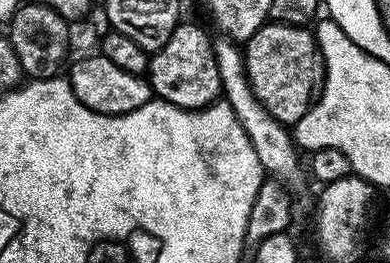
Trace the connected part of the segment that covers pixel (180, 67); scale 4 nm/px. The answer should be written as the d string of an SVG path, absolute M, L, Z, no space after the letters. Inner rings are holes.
M179 22L172 30L172 38L150 57L148 81L154 87L153 95L178 108L197 110L207 108L222 96L220 70L214 57L214 40L198 24Z

